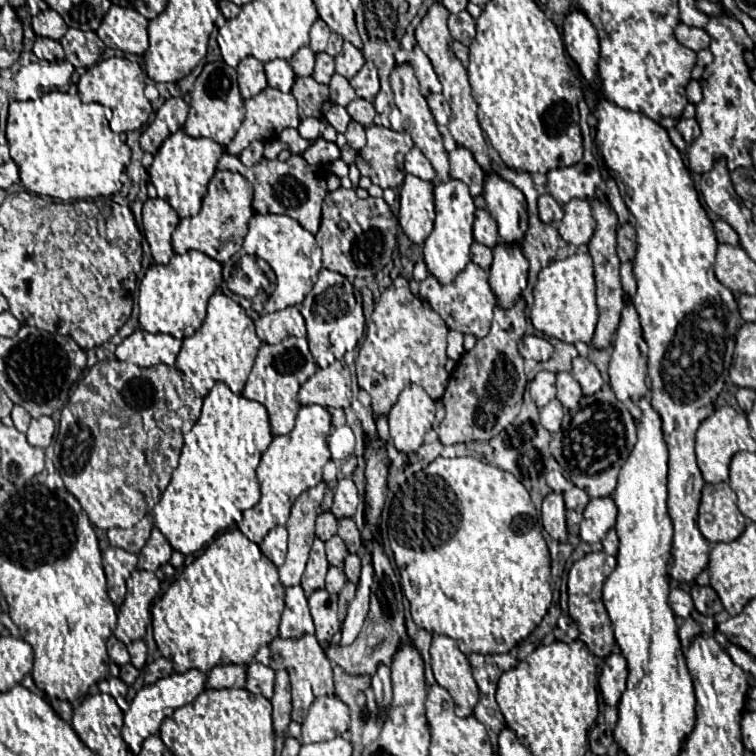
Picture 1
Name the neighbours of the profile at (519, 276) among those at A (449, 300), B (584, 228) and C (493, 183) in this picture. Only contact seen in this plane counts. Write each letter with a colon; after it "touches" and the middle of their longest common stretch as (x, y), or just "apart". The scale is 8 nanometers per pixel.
A: touches (491, 287)
B: apart
C: touches (510, 241)

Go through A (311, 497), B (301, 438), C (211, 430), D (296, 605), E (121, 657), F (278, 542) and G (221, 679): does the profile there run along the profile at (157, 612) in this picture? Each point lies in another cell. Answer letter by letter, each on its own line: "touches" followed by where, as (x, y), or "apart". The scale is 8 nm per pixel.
A: touches (280, 579)
B: touches (243, 534)
C: touches (215, 536)
D: touches (282, 611)
E: apart
F: touches (267, 556)
G: touches (226, 664)

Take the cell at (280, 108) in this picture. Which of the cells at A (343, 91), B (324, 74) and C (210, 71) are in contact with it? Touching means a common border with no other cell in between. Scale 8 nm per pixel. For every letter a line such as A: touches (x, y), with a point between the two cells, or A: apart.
A: apart
B: apart
C: touches (239, 126)

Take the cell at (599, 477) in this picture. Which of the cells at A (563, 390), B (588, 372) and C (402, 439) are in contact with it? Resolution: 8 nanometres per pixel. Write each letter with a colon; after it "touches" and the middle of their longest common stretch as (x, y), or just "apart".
A: touches (577, 405)
B: touches (595, 392)
C: apart

